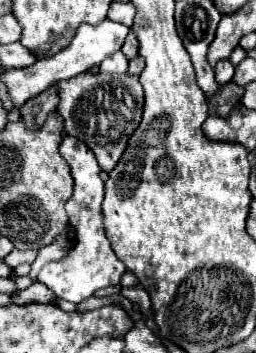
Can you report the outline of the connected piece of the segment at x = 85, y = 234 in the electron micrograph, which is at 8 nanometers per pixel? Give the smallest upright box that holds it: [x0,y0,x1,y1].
[37,135,127,303]

